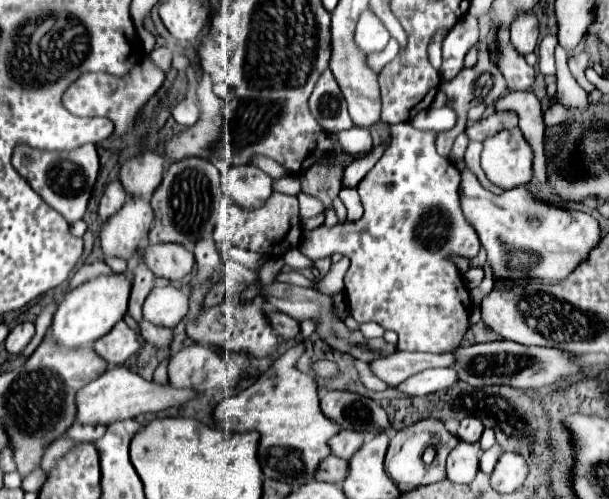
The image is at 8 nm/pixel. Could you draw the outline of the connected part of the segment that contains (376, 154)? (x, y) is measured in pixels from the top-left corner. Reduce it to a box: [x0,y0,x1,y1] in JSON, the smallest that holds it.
[342,135,392,187]

